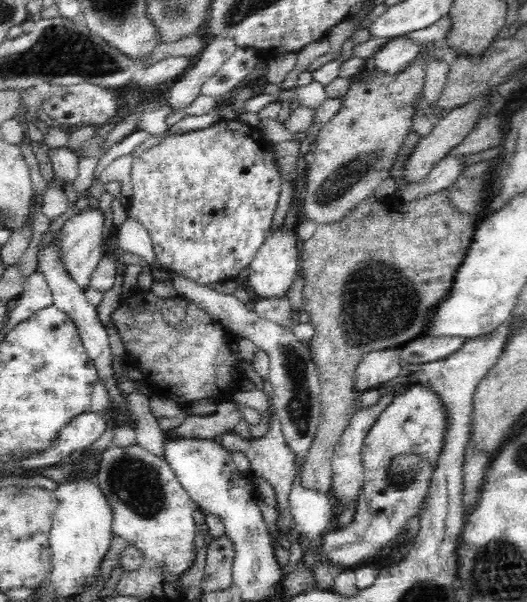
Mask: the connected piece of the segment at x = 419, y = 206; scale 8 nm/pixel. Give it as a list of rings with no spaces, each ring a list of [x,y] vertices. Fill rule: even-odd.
[[[447,189],[407,204],[395,199],[377,199],[373,192],[335,224],[319,225],[312,237],[300,242],[304,276],[303,310],[310,315],[309,323],[315,327],[315,336],[306,343],[316,363],[321,390],[319,426],[301,468],[300,479],[307,490],[321,490],[326,495],[330,493],[333,448],[357,410],[352,385],[355,384],[355,372],[361,359],[371,351],[399,348],[407,341],[422,336],[432,310],[452,288],[456,269],[472,242],[479,221],[455,208]]]

